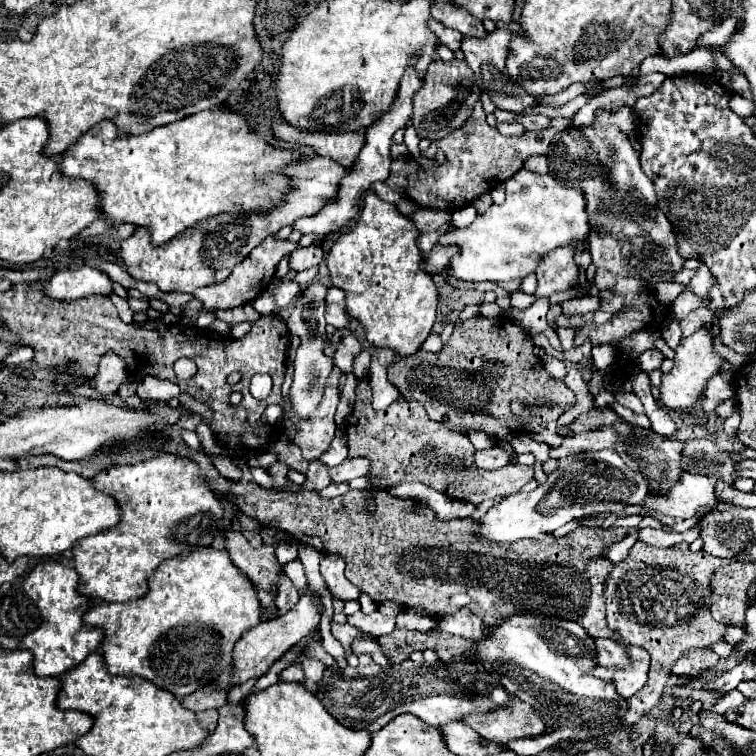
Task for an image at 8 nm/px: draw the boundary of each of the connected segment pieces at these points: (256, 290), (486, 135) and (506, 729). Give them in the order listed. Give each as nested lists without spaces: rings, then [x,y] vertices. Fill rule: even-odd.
[[[268,236],[260,246],[256,246],[234,270],[232,274],[220,282],[220,284],[212,284],[210,288],[200,288],[198,290],[198,300],[202,302],[204,308],[222,308],[222,310],[230,310],[230,308],[236,308],[236,306],[244,306],[248,302],[252,302],[258,294],[262,294],[268,284],[272,282],[274,278],[274,272],[276,272],[276,264],[280,262],[280,258],[284,254],[290,254],[292,250],[296,248],[294,242],[288,242],[288,240],[276,240],[272,236]]]
[[[478,102],[466,120],[462,128],[452,132],[450,136],[432,142],[432,146],[424,152],[424,156],[434,158],[436,150],[444,150],[448,164],[438,166],[438,172],[432,176],[428,174],[420,164],[414,160],[396,160],[392,162],[390,168],[390,180],[386,184],[404,188],[412,200],[416,200],[420,206],[426,208],[438,208],[438,210],[448,210],[454,212],[462,206],[472,204],[480,194],[492,190],[496,184],[508,180],[514,176],[518,170],[522,170],[522,164],[528,156],[534,154],[546,154],[550,140],[560,132],[570,126],[570,120],[566,118],[556,118],[552,120],[550,128],[546,132],[524,132],[524,136],[502,136],[496,128],[486,124],[486,112],[482,104]]]
[[[514,698],[510,706],[502,706],[498,712],[490,712],[486,716],[466,716],[464,722],[482,738],[492,742],[510,742],[544,732],[544,722],[536,710],[518,698]]]

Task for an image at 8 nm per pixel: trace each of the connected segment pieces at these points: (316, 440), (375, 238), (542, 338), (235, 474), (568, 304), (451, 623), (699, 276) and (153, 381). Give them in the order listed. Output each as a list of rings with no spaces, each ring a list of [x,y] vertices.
[[[334,368],[334,372],[330,374],[330,380],[326,382],[324,400],[318,412],[310,420],[294,420],[294,416],[290,418],[300,428],[300,432],[294,436],[294,444],[302,448],[306,460],[322,456],[330,448],[330,442],[334,438],[334,432],[336,432],[334,414],[336,414],[336,406],[340,400],[340,394],[338,394],[340,374],[342,372]]]
[[[370,192],[364,198],[364,208],[360,212],[356,226],[350,232],[338,236],[326,258],[332,286],[342,288],[346,292],[346,308],[350,316],[364,326],[368,342],[378,348],[392,348],[398,356],[408,356],[418,352],[418,348],[430,336],[432,326],[436,322],[438,288],[432,280],[432,274],[428,274],[422,268],[424,256],[416,242],[418,236],[420,232],[408,216],[398,212],[394,204],[388,204],[380,200],[374,192]]]
[[[536,333],[531,337],[535,346],[543,348],[547,355],[556,356],[556,358],[563,362],[563,353],[554,350],[554,348],[552,348],[552,346],[550,345],[547,337],[543,333]]]
[[[212,456],[212,462],[220,470],[220,474],[226,476],[228,480],[232,480],[232,482],[238,482],[240,480],[242,472],[240,472],[240,468],[228,456]]]
[[[588,296],[588,298],[570,298],[570,300],[564,300],[560,302],[562,306],[562,314],[566,316],[574,316],[574,314],[588,314],[588,312],[596,312],[600,308],[600,298],[598,296]]]
[[[466,610],[444,616],[438,622],[438,626],[444,632],[450,632],[450,634],[456,634],[456,636],[462,636],[462,638],[470,638],[470,640],[476,640],[476,642],[484,640],[488,636],[482,620],[478,620],[478,616],[474,616],[472,612],[466,612]]]
[[[700,266],[698,270],[696,270],[696,276],[690,280],[690,288],[692,288],[692,292],[698,296],[698,298],[708,298],[708,294],[710,294],[710,268],[708,266]]]
[[[142,376],[138,380],[138,392],[136,394],[142,400],[148,400],[148,402],[154,402],[154,400],[172,400],[174,396],[180,394],[180,388],[178,388],[178,384],[160,380],[156,376]]]

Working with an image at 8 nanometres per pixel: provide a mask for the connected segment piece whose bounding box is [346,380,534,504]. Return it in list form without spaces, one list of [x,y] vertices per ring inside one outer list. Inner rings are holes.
[[[364,380],[356,386],[356,402],[354,412],[350,414],[346,438],[350,458],[366,456],[370,458],[370,476],[374,478],[374,486],[390,488],[402,482],[422,482],[440,488],[440,478],[448,486],[446,494],[480,504],[486,498],[504,496],[510,492],[518,492],[524,484],[534,478],[534,466],[504,466],[498,470],[480,470],[472,456],[474,446],[466,434],[452,432],[444,426],[434,426],[426,414],[426,410],[418,402],[400,400],[394,402],[388,410],[378,412],[372,408],[372,394],[370,388],[364,386]],[[424,444],[424,450],[422,450]],[[464,458],[464,460],[462,460]]]

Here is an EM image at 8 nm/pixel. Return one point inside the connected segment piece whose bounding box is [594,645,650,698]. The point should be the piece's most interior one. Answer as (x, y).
(628, 682)

